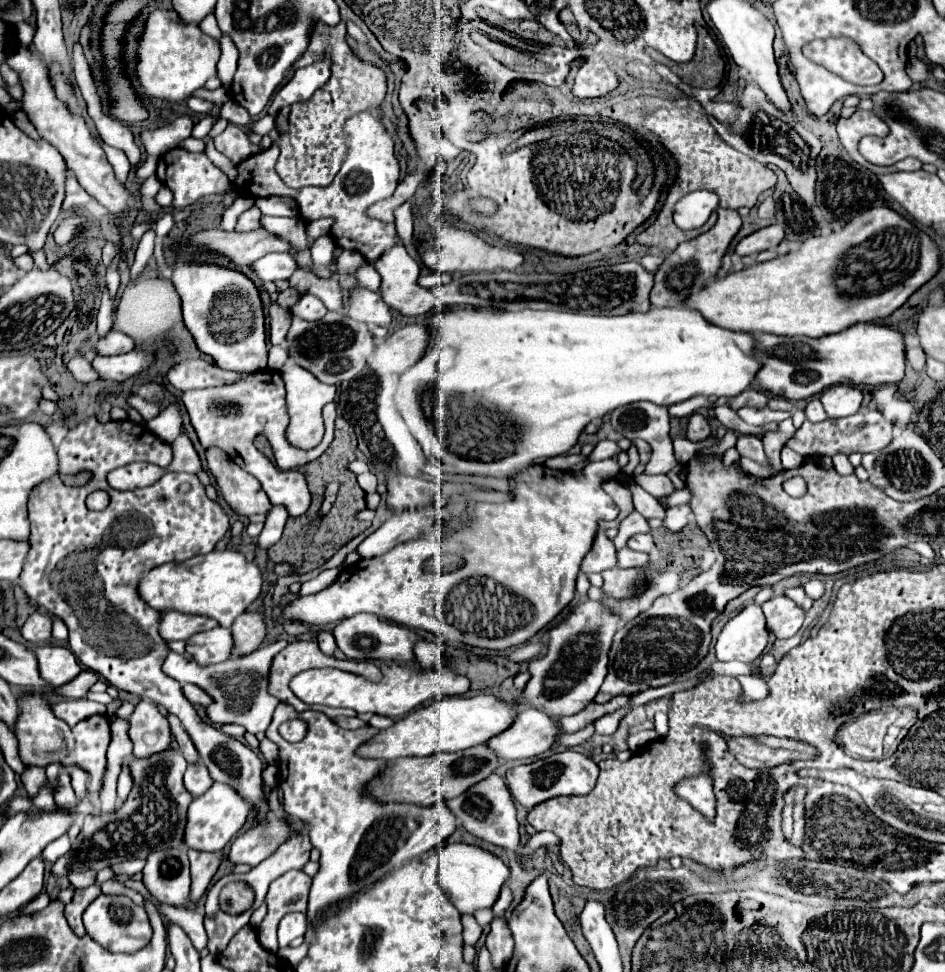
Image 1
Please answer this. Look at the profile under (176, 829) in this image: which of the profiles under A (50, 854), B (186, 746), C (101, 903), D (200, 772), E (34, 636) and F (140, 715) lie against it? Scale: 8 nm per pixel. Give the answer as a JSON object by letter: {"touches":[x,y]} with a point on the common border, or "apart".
{"A":{"touches":[64,853]},"B":{"touches":[183,756]},"C":"apart","D":{"touches":[183,783]},"E":"apart","F":{"touches":[151,754]}}

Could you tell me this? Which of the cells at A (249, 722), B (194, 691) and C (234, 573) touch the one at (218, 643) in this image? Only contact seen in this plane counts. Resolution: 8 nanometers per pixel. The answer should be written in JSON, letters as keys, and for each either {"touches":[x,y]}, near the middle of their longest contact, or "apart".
{"A":{"touches":[209,664]},"B":"apart","C":{"touches":[224,627]}}

